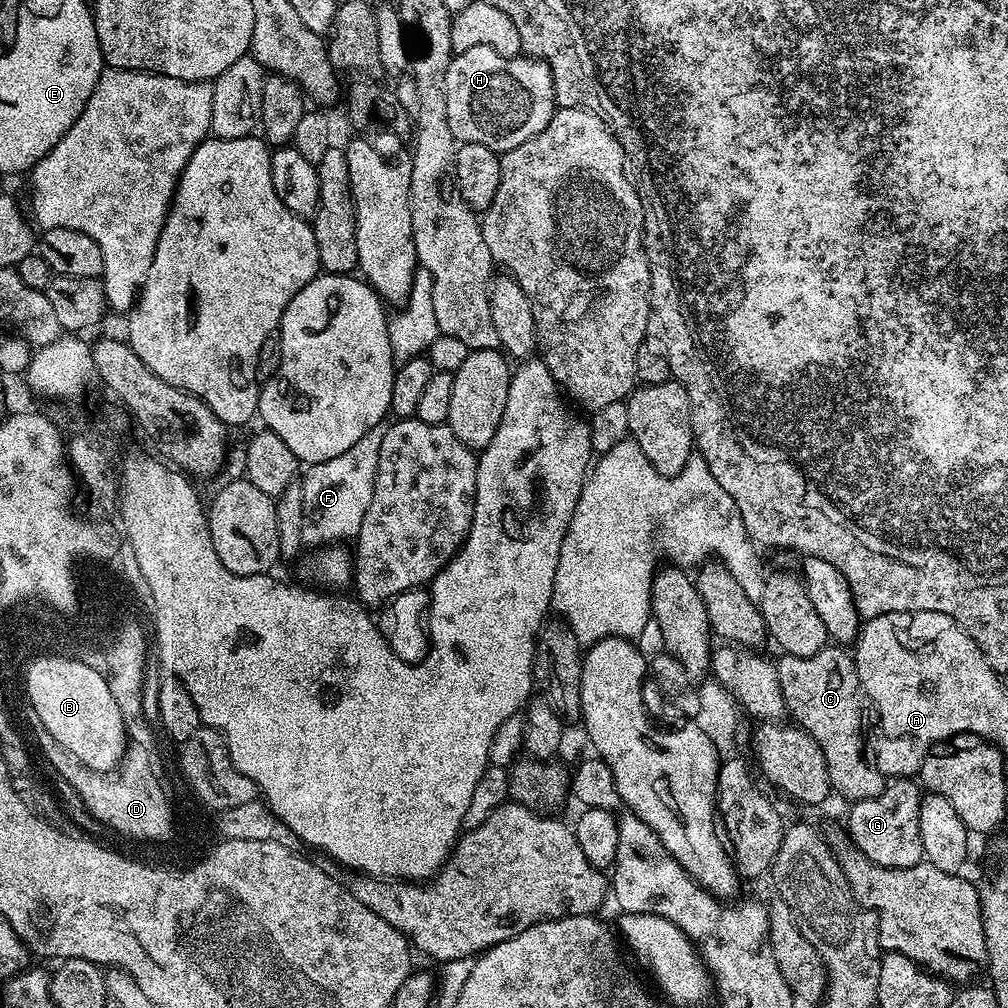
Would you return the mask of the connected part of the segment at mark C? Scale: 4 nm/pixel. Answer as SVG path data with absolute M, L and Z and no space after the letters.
M826 646L818 654L813 656L789 656L787 654L781 655L779 659L775 661L776 673L778 674L778 682L780 683L780 693L784 699L787 711L792 712L791 719L798 722L799 727L803 728L805 732L809 732L814 738L814 742L818 742L818 746L822 750L822 758L826 758L826 770L828 771L828 777L832 783L832 792L835 795L845 796L848 802L855 802L858 800L865 800L866 798L874 798L878 794L882 794L884 789L886 778L880 773L880 769L876 767L875 763L864 753L864 704L866 708L866 697L864 695L864 687L860 685L860 679L856 673L856 662L851 655L848 656L843 647L840 646Z

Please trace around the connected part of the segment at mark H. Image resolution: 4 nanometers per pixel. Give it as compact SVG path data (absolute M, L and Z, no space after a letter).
M474 46L471 50L455 53L450 70L446 70L446 118L450 118L450 130L460 144L486 146L498 154L509 152L514 146L522 146L522 142L534 138L534 134L546 130L557 111L552 71L543 60L524 54L509 58L490 50L490 46Z

